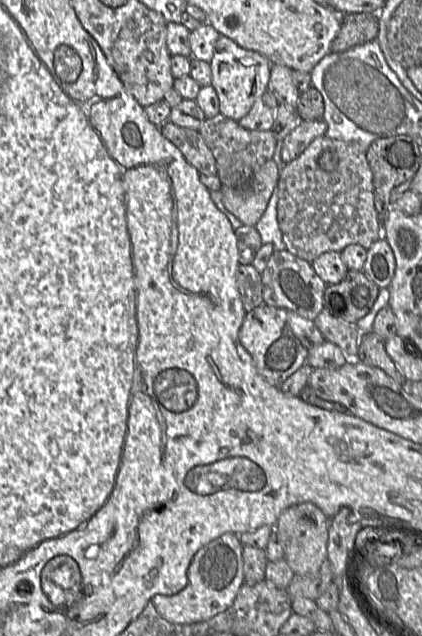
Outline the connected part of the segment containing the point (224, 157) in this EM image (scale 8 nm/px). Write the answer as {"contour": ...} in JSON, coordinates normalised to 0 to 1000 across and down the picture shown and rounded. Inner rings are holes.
{"contour":[[[524,178],[488,186],[469,206],[512,252],[514,275],[526,291],[545,296],[588,294],[616,264],[647,248],[656,225],[642,204],[588,204]]]}

